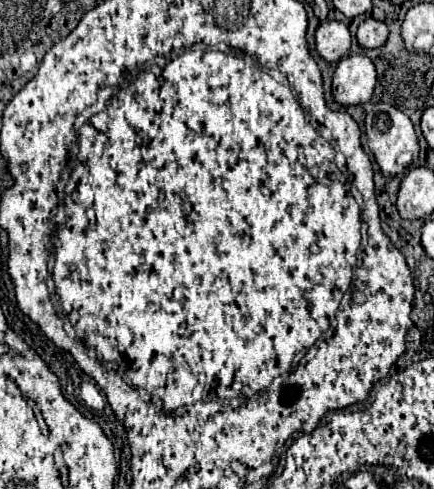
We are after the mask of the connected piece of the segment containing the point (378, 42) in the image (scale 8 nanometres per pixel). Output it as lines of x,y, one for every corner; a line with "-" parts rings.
365,19
357,29
357,41
365,49
381,47
387,41
387,25
377,19

